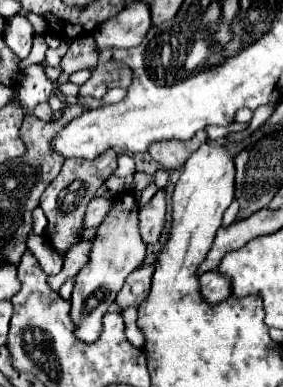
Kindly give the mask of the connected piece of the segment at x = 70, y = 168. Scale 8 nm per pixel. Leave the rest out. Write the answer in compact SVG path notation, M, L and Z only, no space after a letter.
M109 149L107 153L99 155L99 159L83 161L83 159L67 159L61 167L61 173L55 177L55 181L43 191L41 195L41 209L47 217L45 227L45 239L51 243L55 251L65 255L75 243L81 241L81 235L85 231L83 227L83 215L89 205L89 201L95 197L99 187L107 181L109 175L117 169L117 151Z

